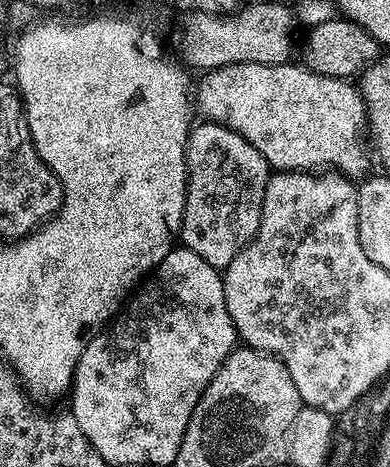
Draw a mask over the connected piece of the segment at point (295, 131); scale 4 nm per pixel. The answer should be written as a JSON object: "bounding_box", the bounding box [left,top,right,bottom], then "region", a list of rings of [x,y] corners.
{"bounding_box":[196,63,372,179],"region":[[[240,63],[239,65],[226,65],[223,69],[211,69],[205,74],[206,77],[202,82],[197,82],[196,85],[196,109],[199,114],[207,121],[217,121],[220,125],[227,125],[230,129],[235,129],[242,137],[248,139],[248,143],[252,143],[252,147],[256,147],[256,151],[260,151],[260,155],[264,155],[264,159],[270,165],[271,170],[281,171],[283,173],[312,173],[317,174],[319,171],[333,171],[335,174],[341,175],[347,179],[362,179],[371,172],[370,169],[370,157],[372,161],[372,153],[368,148],[368,110],[366,108],[366,98],[362,96],[362,90],[357,84],[351,83],[349,80],[341,77],[329,77],[328,75],[320,75],[319,73],[313,73],[310,69],[303,67],[301,64],[294,65],[295,63],[287,63],[284,65],[265,65],[264,63]]]}

